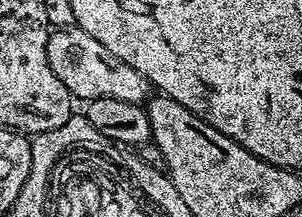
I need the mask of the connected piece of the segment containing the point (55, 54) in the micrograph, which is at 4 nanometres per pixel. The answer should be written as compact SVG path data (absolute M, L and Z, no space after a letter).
M78 27L66 29L52 29L48 35L46 43L46 59L50 63L50 71L62 79L62 87L70 91L73 98L82 99L81 102L87 103L94 99L122 99L123 101L134 101L144 103L149 100L150 86L134 67L122 63L94 35L86 35Z

